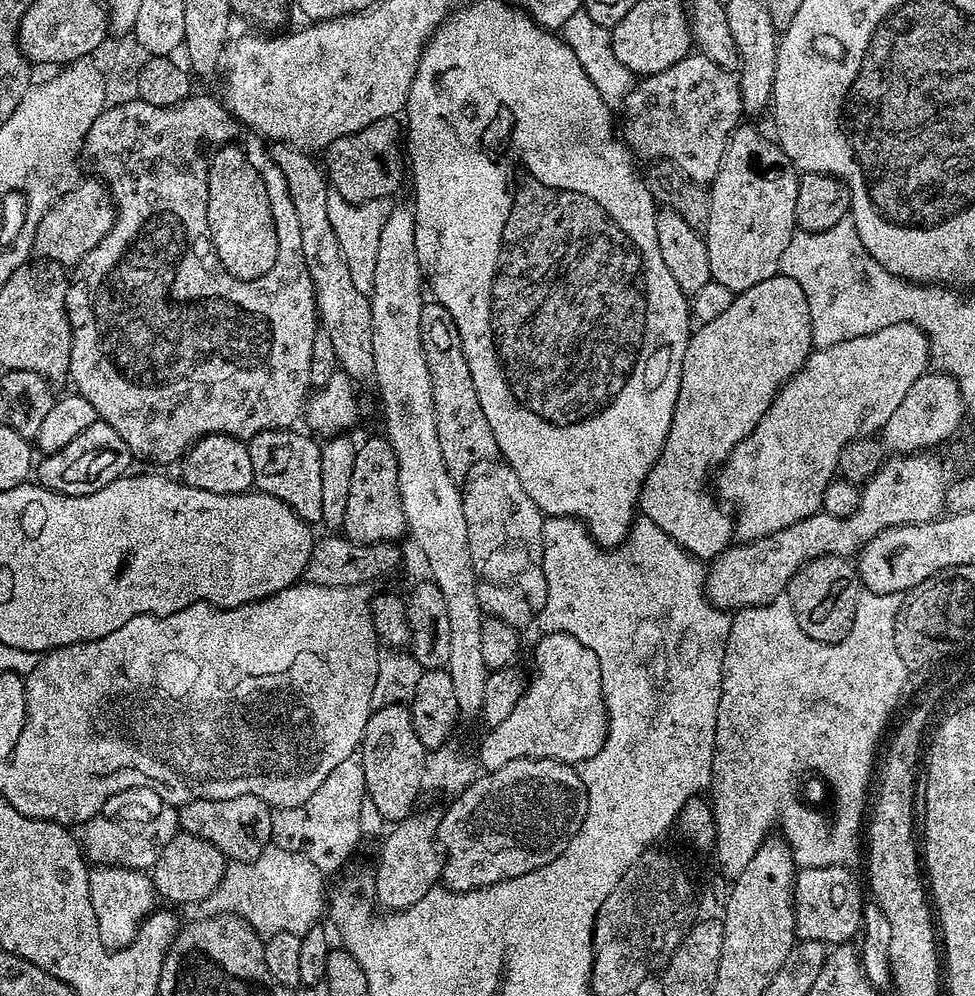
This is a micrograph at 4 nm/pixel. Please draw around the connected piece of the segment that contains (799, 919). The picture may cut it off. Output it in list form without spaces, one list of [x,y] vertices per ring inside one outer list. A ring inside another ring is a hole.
[[[839,864],[829,868],[801,868],[797,871],[794,907],[796,935],[800,940],[821,940],[825,946],[835,946],[857,939],[864,923],[866,896],[860,893],[860,884],[852,870],[851,867]]]

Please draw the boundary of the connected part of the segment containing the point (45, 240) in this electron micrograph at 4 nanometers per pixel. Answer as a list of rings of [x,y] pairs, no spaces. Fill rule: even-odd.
[[[92,182],[84,189],[67,192],[38,222],[36,237],[32,243],[35,255],[45,256],[48,260],[57,260],[60,264],[75,266],[110,230],[116,221],[116,209],[112,203],[112,193],[100,182]],[[88,200],[88,201],[84,201]],[[96,200],[96,201],[92,201]]]

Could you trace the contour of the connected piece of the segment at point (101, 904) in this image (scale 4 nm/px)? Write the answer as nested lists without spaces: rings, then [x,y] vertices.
[[[102,864],[89,871],[88,881],[90,906],[94,906],[94,918],[98,918],[98,934],[102,942],[113,950],[133,944],[144,920],[152,915],[158,904],[151,875],[148,872],[136,872],[133,868],[116,868],[112,864]]]

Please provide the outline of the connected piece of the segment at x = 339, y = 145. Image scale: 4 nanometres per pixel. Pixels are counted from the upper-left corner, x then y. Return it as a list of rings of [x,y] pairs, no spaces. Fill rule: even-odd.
[[[395,117],[378,119],[370,126],[355,131],[356,140],[335,139],[325,151],[324,169],[333,191],[351,204],[365,204],[372,200],[391,197],[402,182],[402,170],[406,168],[402,128]]]

